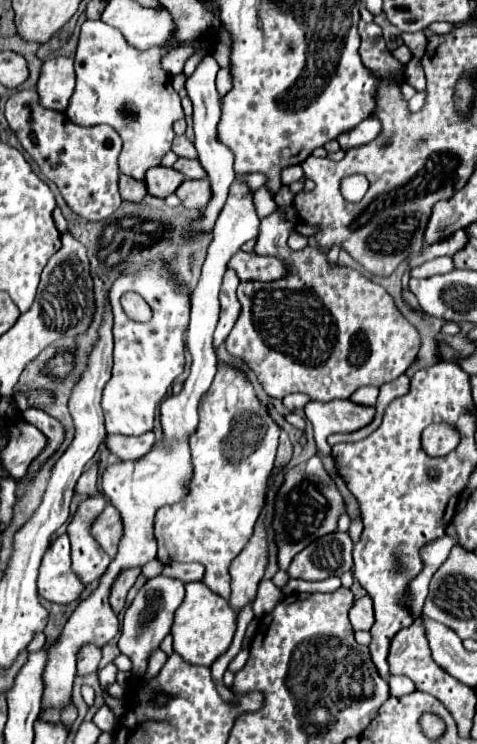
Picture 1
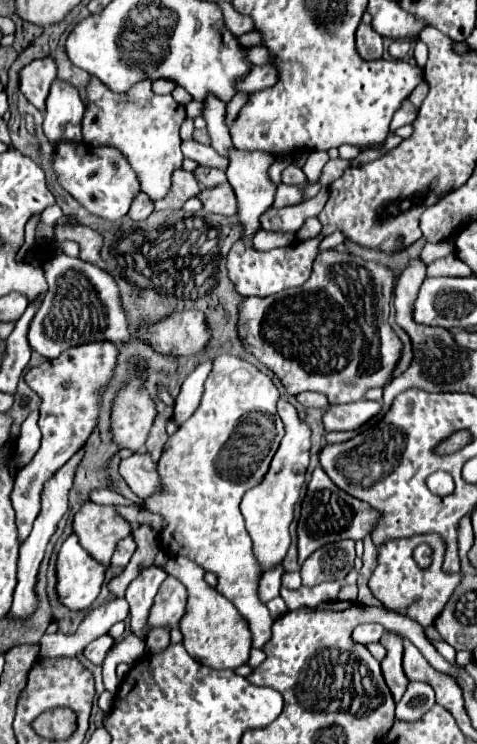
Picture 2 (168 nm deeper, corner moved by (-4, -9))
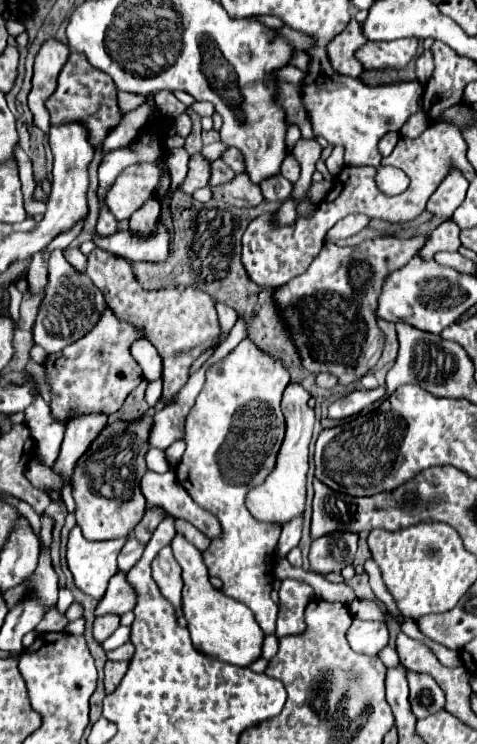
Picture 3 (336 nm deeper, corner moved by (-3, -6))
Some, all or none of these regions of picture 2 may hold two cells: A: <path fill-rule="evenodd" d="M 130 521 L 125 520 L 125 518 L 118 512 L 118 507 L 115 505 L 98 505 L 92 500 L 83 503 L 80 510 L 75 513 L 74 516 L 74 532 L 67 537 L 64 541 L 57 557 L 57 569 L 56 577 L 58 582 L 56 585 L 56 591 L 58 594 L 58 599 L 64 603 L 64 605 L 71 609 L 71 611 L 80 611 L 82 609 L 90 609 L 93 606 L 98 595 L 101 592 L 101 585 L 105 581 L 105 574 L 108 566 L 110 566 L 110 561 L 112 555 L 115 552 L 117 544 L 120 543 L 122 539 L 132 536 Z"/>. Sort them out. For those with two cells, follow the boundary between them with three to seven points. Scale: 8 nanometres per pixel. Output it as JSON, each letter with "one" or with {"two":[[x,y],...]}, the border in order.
{"A":{"two":[[74,531],[79,543],[94,558],[107,567]]}}

